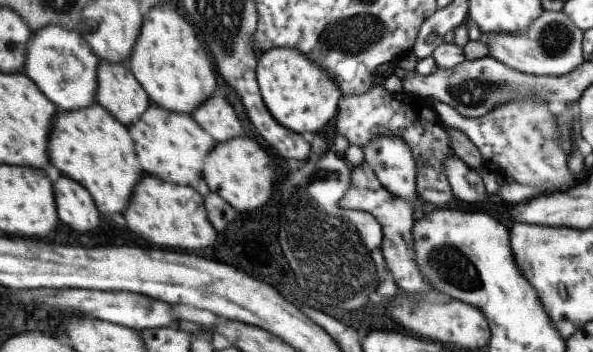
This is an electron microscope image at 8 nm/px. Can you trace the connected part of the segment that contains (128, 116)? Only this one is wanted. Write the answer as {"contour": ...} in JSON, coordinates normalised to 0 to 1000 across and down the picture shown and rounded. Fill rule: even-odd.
{"contour":[[[170,176],[165,281],[206,352],[223,358],[253,307],[253,273],[214,182]]]}

